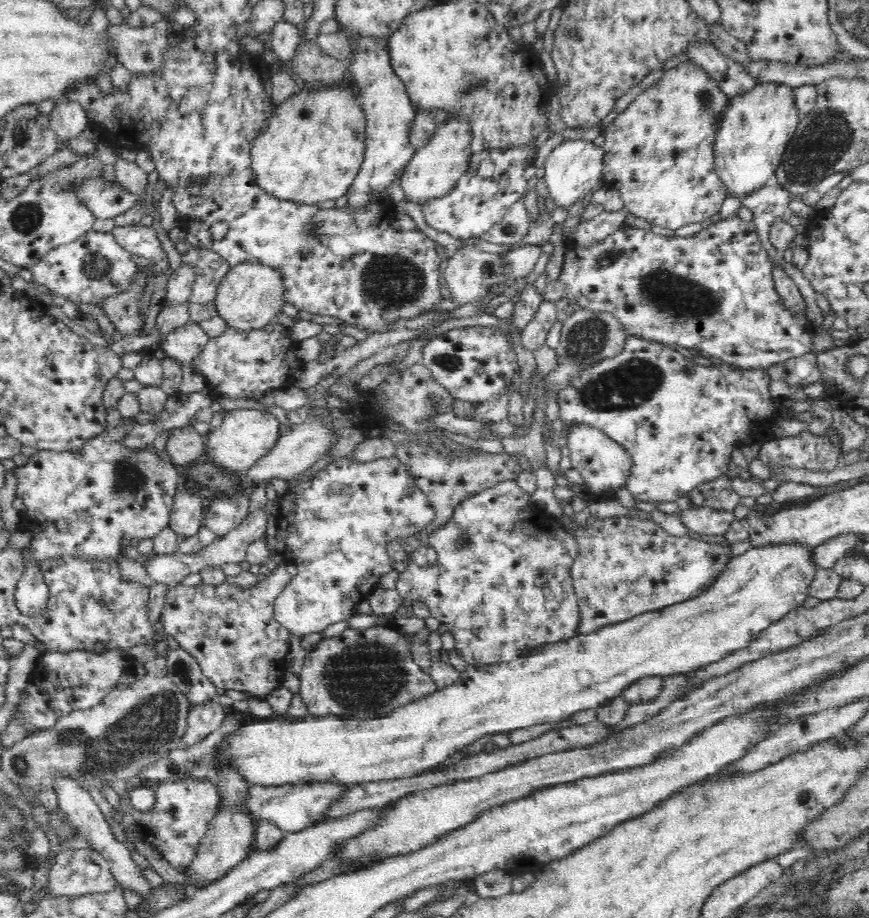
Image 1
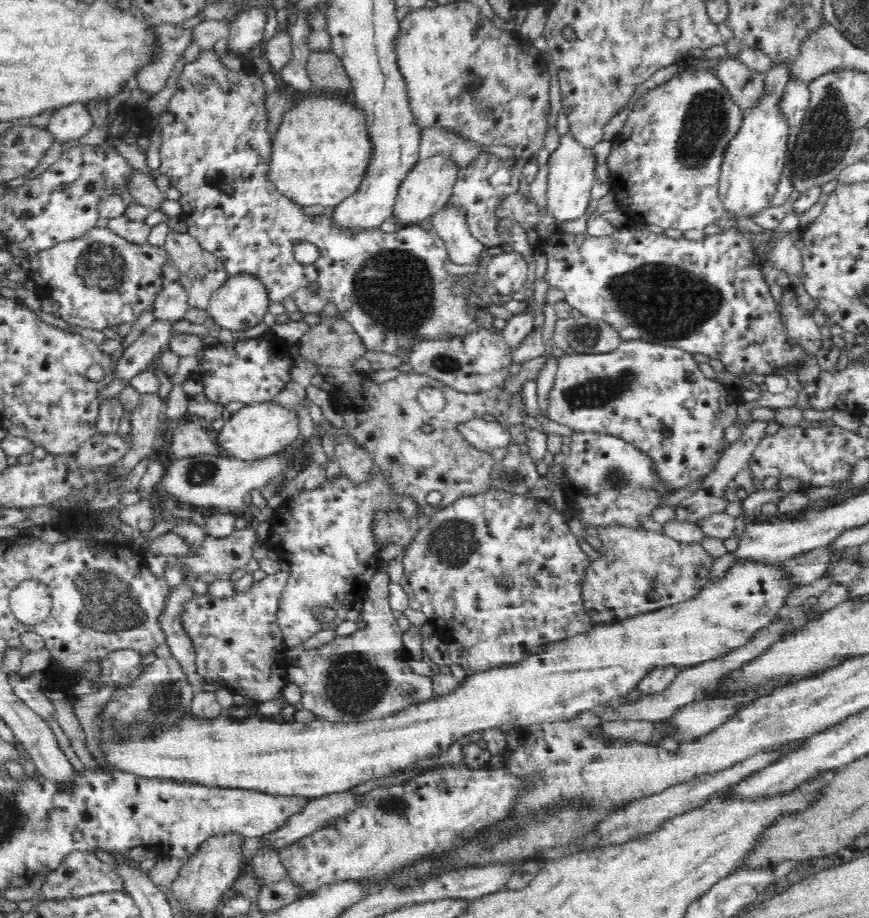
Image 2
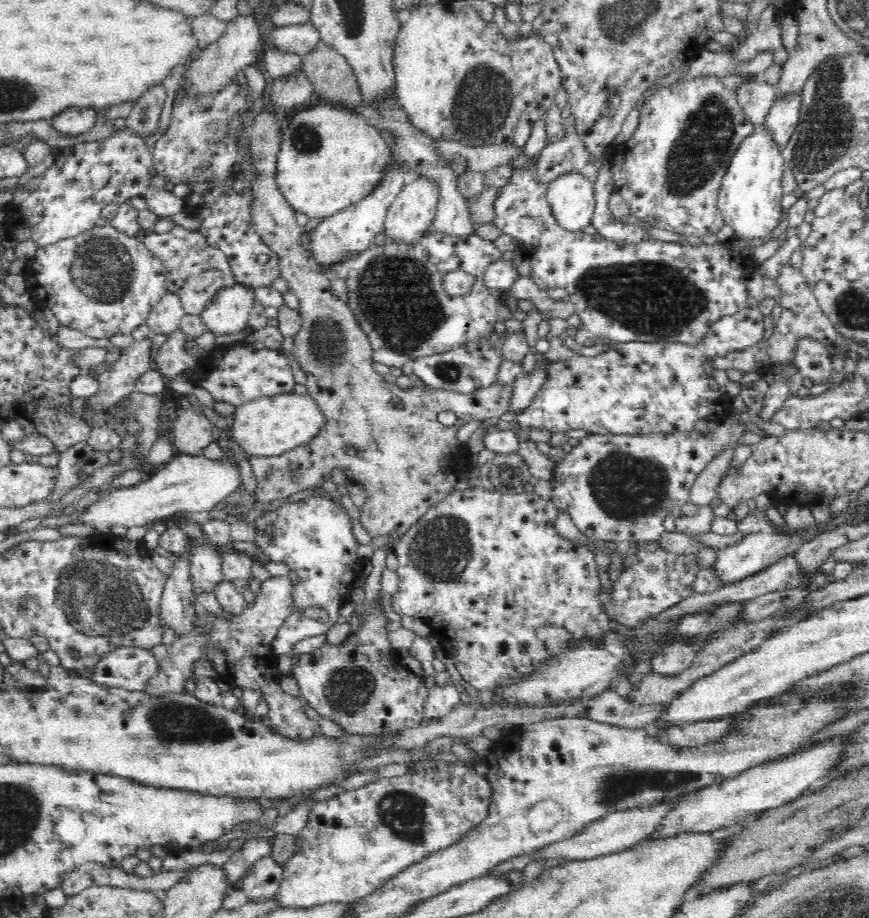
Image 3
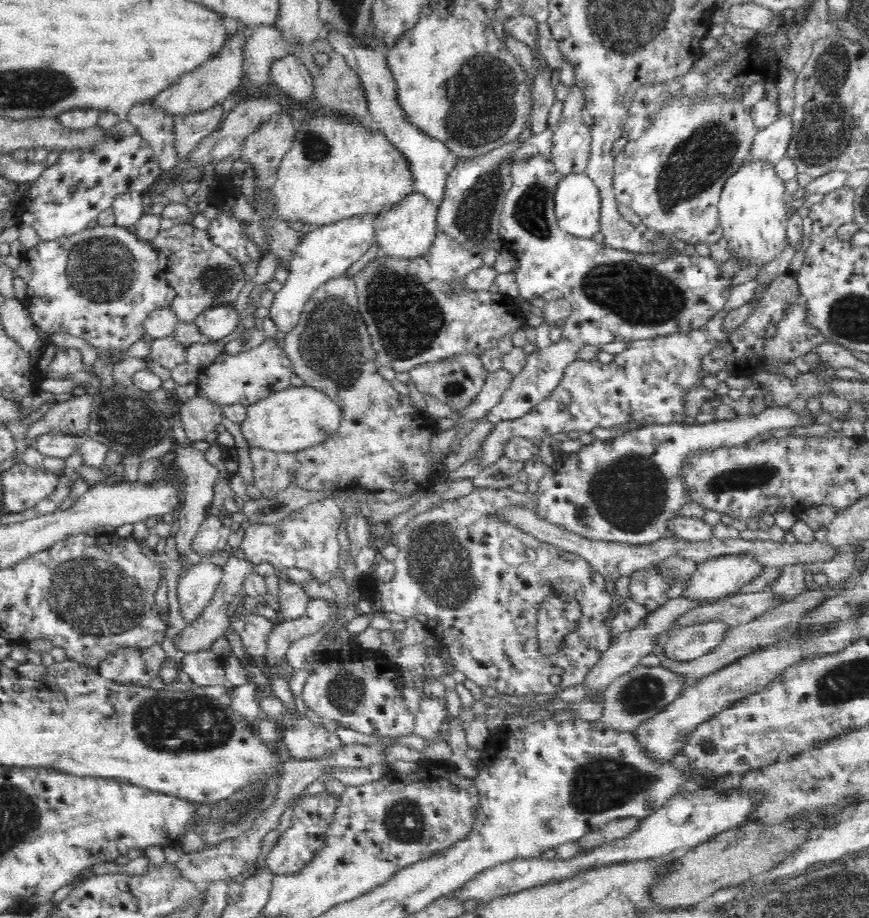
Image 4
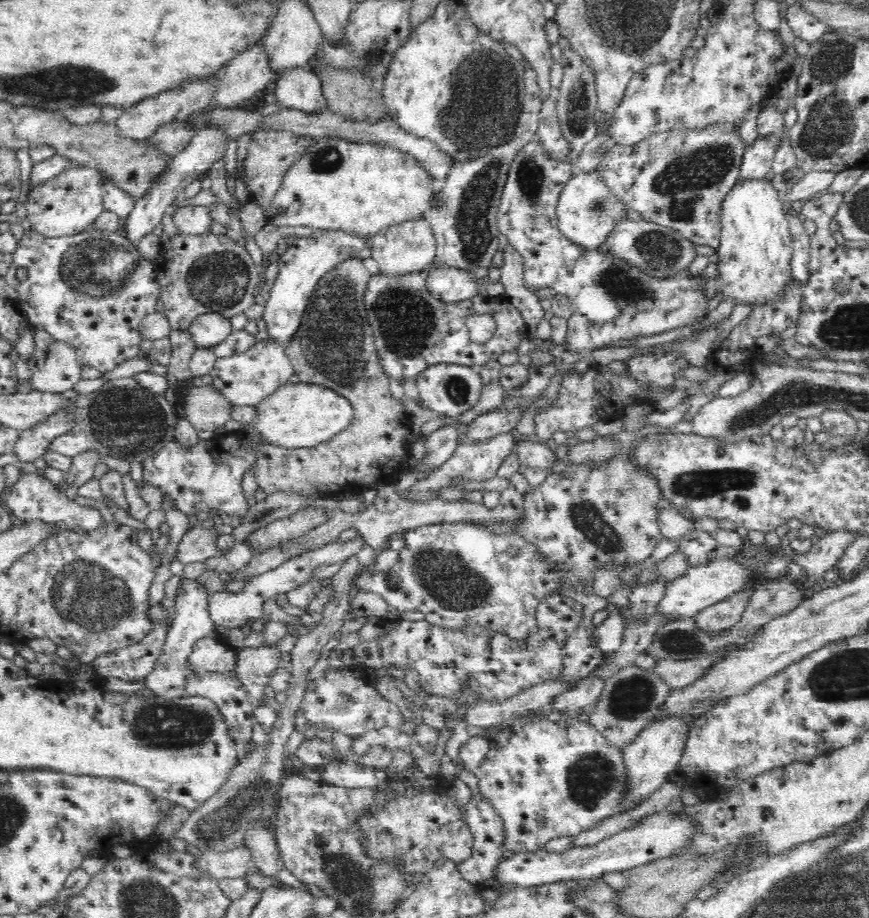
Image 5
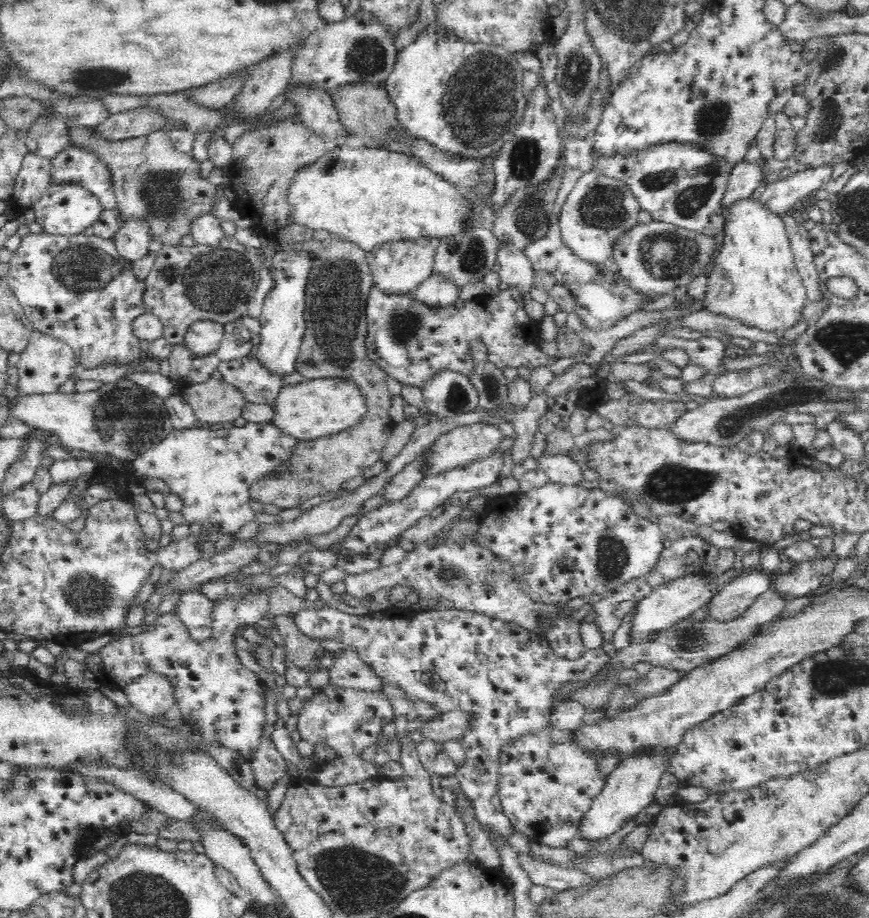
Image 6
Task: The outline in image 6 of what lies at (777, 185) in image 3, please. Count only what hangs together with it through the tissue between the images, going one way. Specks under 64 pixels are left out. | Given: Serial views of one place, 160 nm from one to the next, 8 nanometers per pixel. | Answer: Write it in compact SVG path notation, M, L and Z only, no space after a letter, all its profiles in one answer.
M756 199L736 202L726 219L724 242L719 249L708 274L703 308L783 338L802 318L807 290L797 272L782 218L766 211Z

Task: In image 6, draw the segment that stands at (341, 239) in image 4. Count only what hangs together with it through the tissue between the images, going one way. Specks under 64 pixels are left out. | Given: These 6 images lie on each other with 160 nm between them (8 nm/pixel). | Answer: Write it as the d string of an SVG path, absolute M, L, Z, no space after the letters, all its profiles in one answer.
M288 250L278 252L272 260L270 274L275 286L270 289L263 300L263 309L258 320L262 324L261 343L258 346L257 359L261 366L283 381L286 376L296 372L301 343L307 328L303 310L305 309L305 286L312 260L302 253Z

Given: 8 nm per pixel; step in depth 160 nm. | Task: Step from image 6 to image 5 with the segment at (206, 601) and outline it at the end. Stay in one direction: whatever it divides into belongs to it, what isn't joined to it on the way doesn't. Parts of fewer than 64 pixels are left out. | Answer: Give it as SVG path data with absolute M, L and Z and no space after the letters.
M212 632L194 643L188 662L194 672L234 672L238 664L238 650Z

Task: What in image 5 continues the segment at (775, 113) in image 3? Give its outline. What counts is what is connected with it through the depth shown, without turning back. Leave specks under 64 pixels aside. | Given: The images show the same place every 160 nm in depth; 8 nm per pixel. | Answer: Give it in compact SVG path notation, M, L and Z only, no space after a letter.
M776 134L776 136L768 136L768 138L758 137L746 147L741 158L737 182L758 180L770 172L780 135Z

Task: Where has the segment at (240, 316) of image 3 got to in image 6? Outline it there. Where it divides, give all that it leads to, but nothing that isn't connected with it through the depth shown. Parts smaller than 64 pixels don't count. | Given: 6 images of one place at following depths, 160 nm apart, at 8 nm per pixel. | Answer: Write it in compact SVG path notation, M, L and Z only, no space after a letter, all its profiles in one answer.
M202 320L194 322L185 335L183 344L194 357L208 356L217 352L224 334L225 328L222 324Z

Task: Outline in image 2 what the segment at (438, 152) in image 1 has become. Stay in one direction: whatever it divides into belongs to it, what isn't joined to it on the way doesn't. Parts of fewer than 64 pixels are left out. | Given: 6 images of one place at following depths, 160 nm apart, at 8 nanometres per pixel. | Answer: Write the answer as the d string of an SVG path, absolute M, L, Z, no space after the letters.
M443 154L430 156L426 160L419 159L416 166L410 170L410 174L400 185L394 204L393 212L398 230L412 227L414 224L420 225L422 220L433 218L446 207L446 204L449 204L457 170L455 162Z

